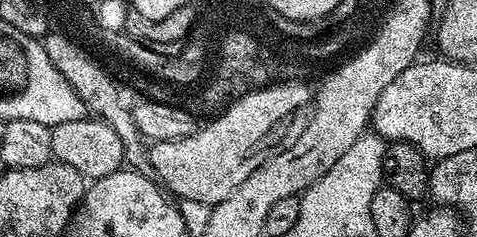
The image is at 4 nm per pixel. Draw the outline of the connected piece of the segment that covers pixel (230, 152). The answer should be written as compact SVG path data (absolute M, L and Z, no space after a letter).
M294 82L287 88L269 88L267 93L257 89L240 97L219 115L213 116L207 122L209 125L201 124L186 139L151 142L149 157L157 171L156 181L176 199L206 203L210 207L222 203L244 179L254 175L258 167L265 165L271 157L281 156L292 148L296 136L302 135L301 129L295 125L300 122L299 110L306 103L309 94L310 88L307 85L296 88Z

